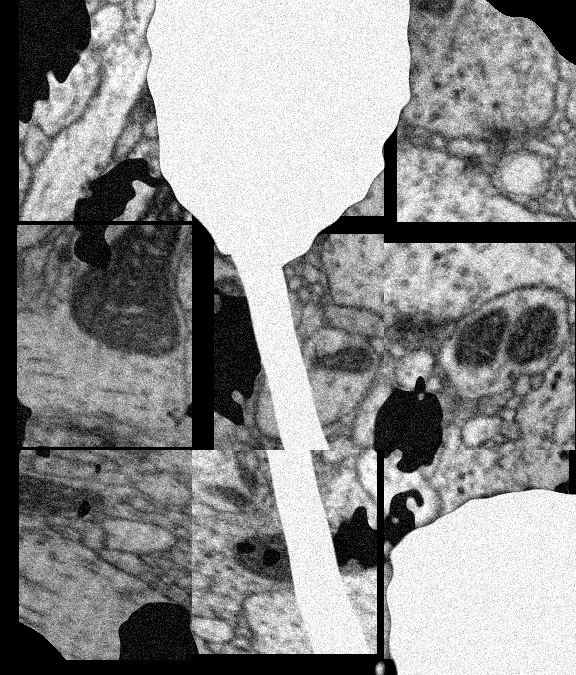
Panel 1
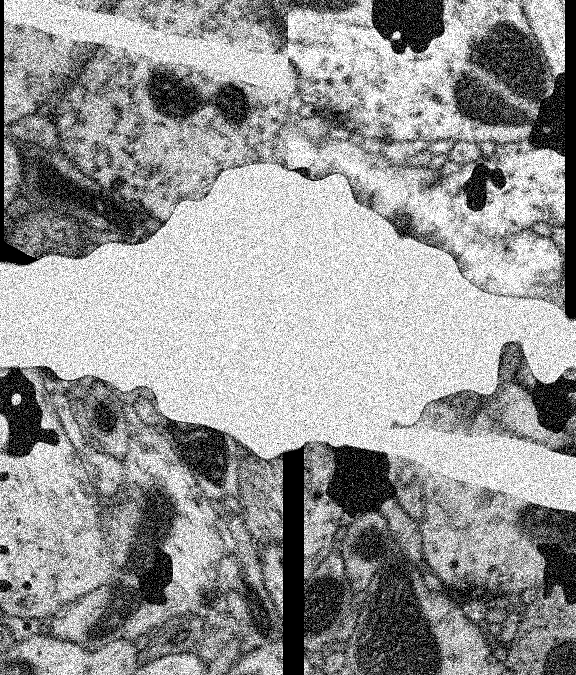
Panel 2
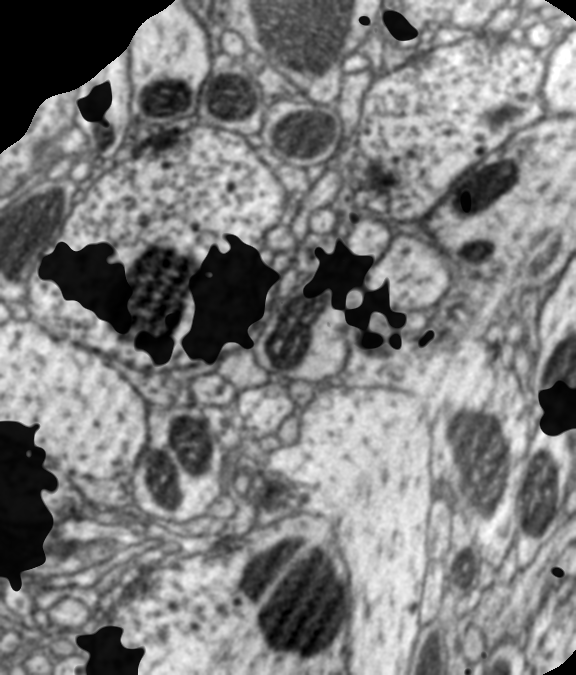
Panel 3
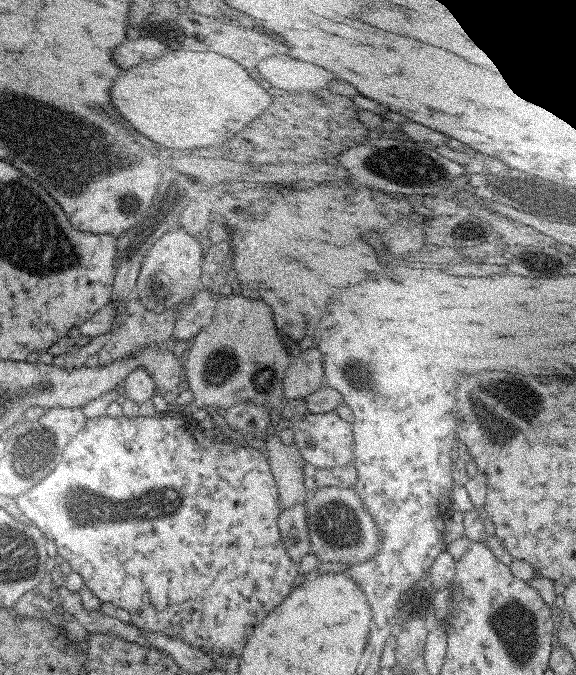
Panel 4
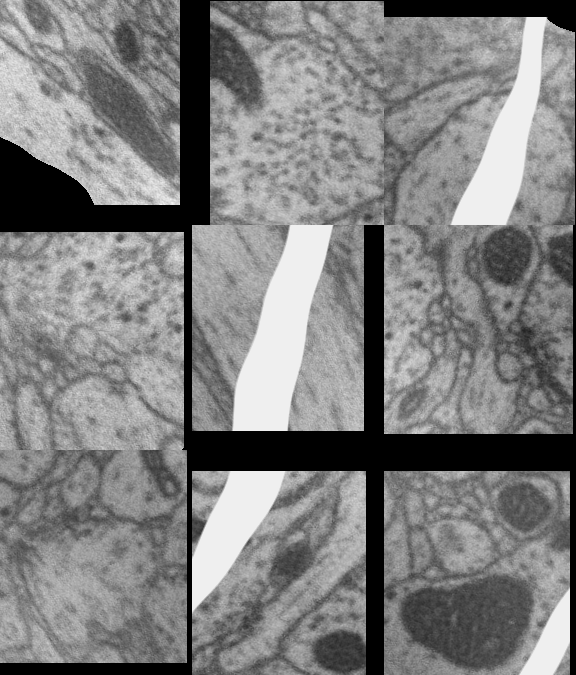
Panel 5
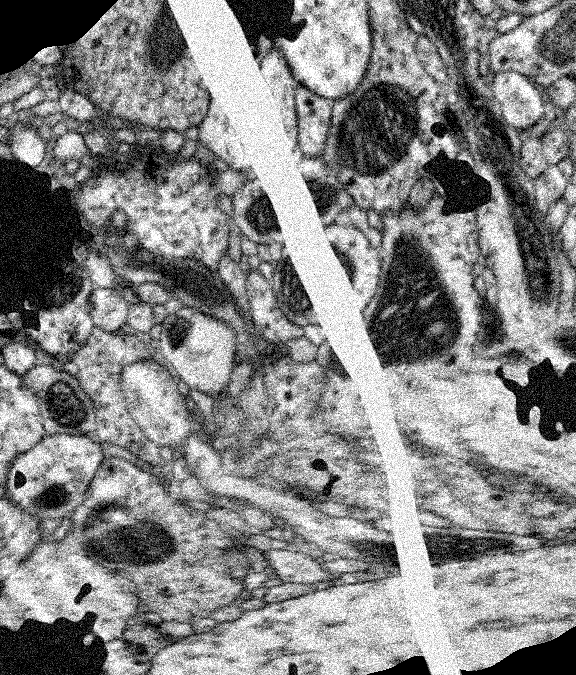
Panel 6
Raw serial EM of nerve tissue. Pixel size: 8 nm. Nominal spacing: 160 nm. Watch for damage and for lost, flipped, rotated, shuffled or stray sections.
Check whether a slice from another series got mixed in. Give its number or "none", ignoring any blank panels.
none

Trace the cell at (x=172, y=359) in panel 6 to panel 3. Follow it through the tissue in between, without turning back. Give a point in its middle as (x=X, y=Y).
(x=302, y=337)

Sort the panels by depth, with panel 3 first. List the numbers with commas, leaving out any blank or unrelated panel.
3, 2, 4, 5, 1, 6

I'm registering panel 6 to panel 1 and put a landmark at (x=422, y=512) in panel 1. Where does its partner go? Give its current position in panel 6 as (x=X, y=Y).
(x=56, y=476)

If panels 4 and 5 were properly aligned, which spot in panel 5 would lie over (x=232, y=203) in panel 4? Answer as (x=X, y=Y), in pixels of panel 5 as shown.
(x=15, y=546)

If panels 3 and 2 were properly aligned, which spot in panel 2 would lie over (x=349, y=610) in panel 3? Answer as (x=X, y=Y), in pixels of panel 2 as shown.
(x=552, y=34)

